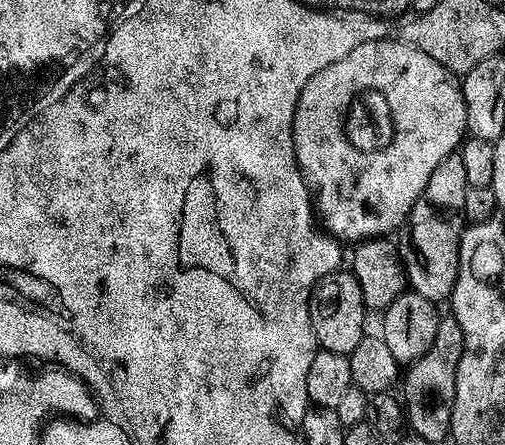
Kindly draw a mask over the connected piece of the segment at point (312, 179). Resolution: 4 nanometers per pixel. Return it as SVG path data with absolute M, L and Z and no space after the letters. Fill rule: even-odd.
M386 37L365 44L357 44L353 52L341 56L341 60L335 61L334 64L329 64L329 68L321 68L321 72L317 72L317 76L313 76L309 84L301 88L301 96L297 100L297 108L293 116L293 148L302 182L313 199L313 206L318 217L320 214L324 224L327 225L328 232L326 233L343 244L346 244L345 242L360 244L372 238L391 236L399 225L400 229L410 219L413 204L417 204L417 200L425 192L425 184L429 184L429 176L433 176L433 168L437 168L437 164L441 164L445 156L456 153L468 133L467 113L460 79L450 74L441 64L437 64L433 56L425 56L421 48L412 46L406 40L391 41L390 37Z

